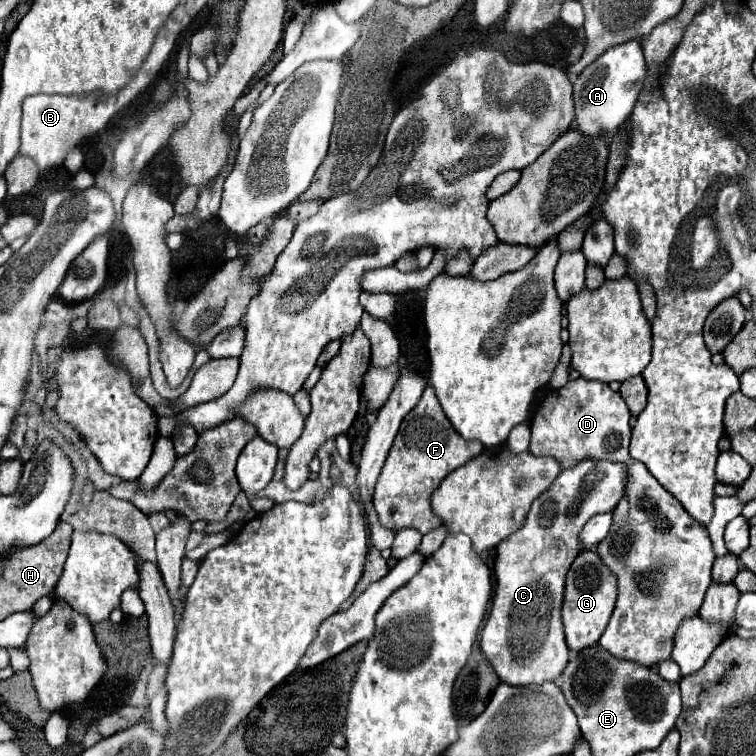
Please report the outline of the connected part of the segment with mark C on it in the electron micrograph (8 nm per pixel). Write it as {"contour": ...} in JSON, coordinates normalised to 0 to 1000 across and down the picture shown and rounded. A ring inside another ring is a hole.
{"contour":[[[772,607],[757,620],[743,620],[733,634],[730,644],[720,649],[712,660],[706,660],[704,673],[696,684],[693,697],[688,697],[680,708],[667,713],[659,721],[659,734],[653,742],[656,761],[656,784],[651,792],[648,816],[638,832],[635,856],[653,888],[659,890],[664,903],[672,906],[717,906],[722,901],[738,901],[749,877],[751,877],[751,856],[746,848],[746,829],[741,819],[741,806],[746,795],[746,769],[757,742],[770,729],[767,702],[775,689],[791,679],[812,676],[817,663],[825,657],[831,642],[831,615]]]}

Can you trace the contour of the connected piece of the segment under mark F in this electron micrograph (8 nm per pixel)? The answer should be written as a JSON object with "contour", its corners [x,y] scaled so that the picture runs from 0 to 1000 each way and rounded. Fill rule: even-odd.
{"contour":[[[566,509],[553,530],[553,536],[534,552],[521,589],[511,604],[505,626],[495,647],[495,671],[500,676],[503,692],[513,700],[553,700],[558,708],[582,697],[585,687],[571,676],[569,657],[585,634],[601,620],[611,618],[622,607],[638,599],[638,586],[616,583],[598,565],[587,549],[574,515]]]}

